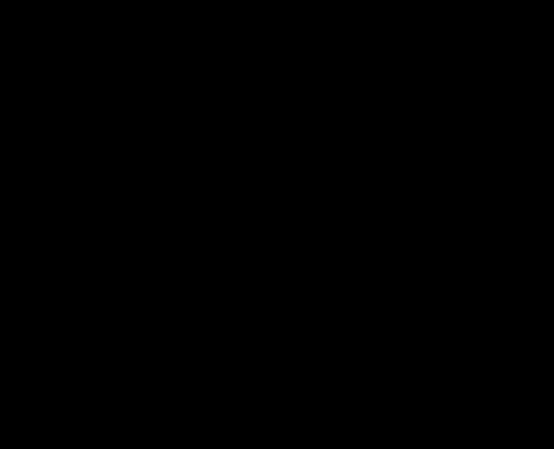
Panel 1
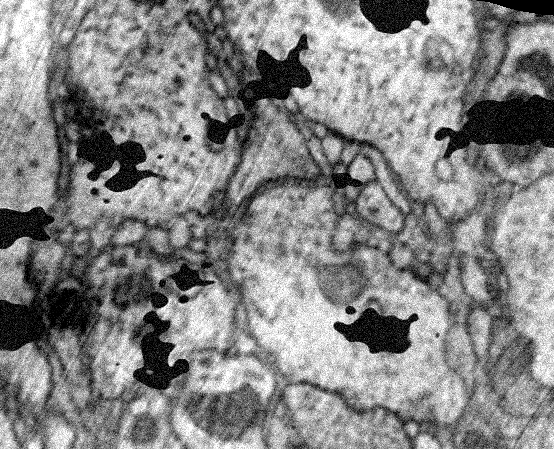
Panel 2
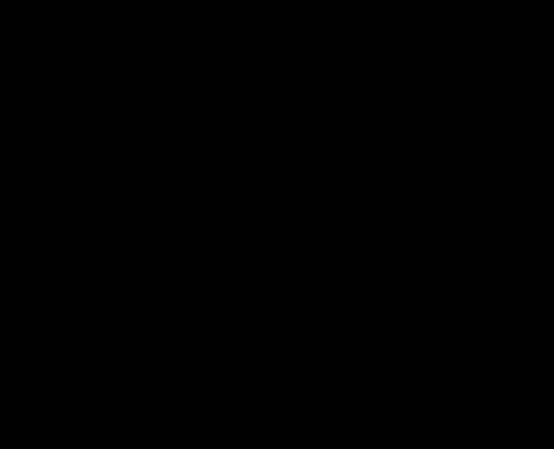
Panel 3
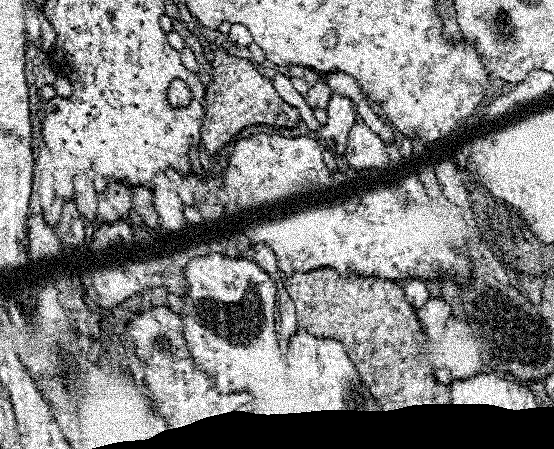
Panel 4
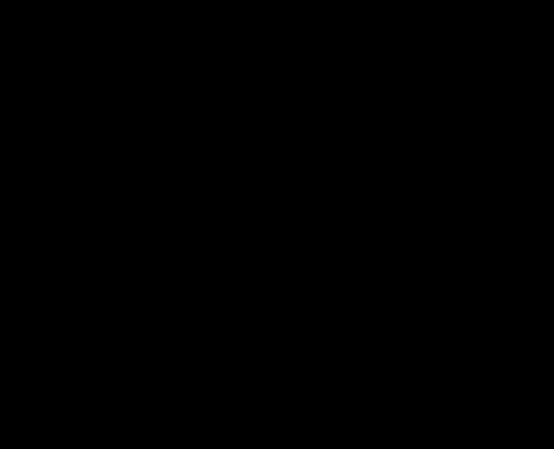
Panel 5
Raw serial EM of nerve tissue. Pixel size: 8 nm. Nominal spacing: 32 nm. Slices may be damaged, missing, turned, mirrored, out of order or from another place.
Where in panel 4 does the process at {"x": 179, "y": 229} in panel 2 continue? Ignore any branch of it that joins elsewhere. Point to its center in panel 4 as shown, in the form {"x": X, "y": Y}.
{"x": 169, "y": 205}

